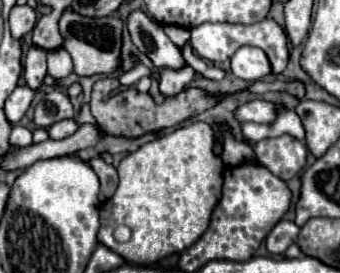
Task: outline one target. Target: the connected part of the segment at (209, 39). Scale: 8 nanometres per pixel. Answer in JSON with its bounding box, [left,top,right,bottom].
[191,19,289,75]

